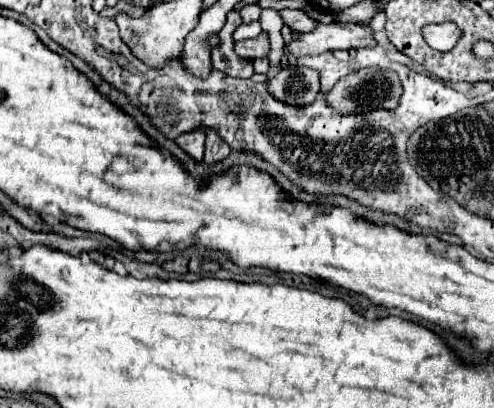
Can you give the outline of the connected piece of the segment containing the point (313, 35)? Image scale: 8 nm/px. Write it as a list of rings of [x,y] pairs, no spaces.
[[[320,24],[316,30],[294,36],[290,46],[286,46],[288,54],[300,56],[314,56],[326,50],[350,50],[350,48],[366,48],[374,46],[376,38],[370,28],[364,24]]]

